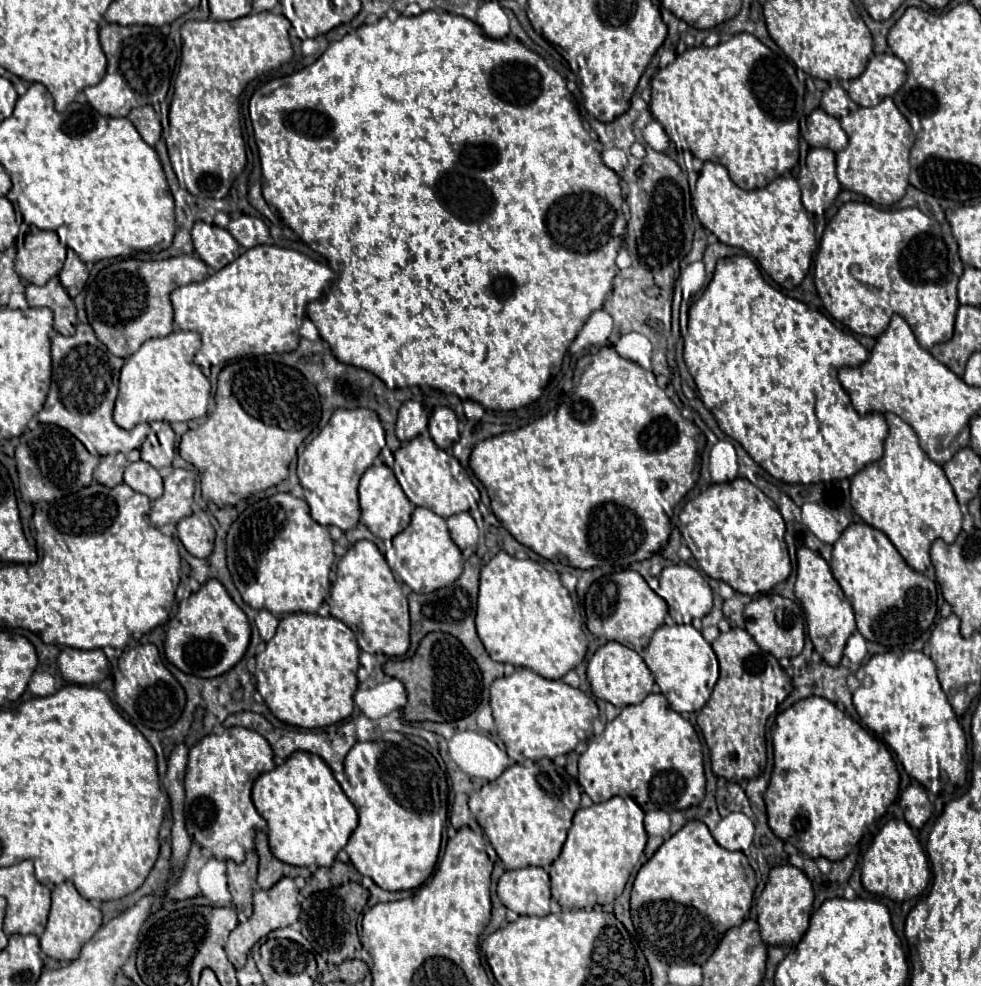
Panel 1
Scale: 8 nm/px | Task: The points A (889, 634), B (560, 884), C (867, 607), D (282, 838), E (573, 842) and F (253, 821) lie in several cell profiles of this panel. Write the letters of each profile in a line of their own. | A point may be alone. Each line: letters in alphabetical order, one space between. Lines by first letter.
A C
B E
D
F

